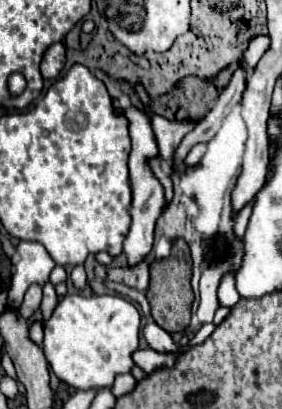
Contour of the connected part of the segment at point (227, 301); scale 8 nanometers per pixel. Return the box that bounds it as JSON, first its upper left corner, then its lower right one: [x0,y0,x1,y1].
[218,273,240,307]

